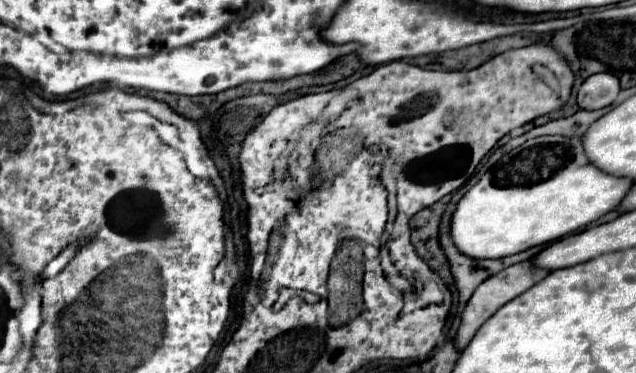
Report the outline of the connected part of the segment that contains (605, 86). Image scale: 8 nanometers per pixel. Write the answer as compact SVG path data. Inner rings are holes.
M600 72L584 80L578 90L578 106L584 110L598 110L610 106L620 92L620 78L612 72Z

